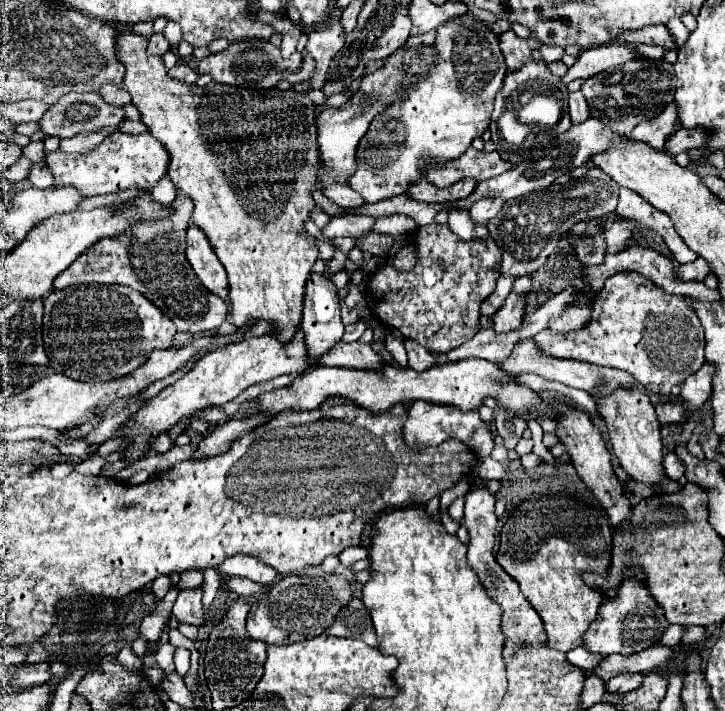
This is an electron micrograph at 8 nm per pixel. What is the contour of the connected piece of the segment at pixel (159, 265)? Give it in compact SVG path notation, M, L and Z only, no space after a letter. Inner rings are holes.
M178 195L172 203L172 217L164 221L148 221L142 225L134 225L120 233L120 237L108 237L86 249L64 273L60 273L54 281L54 289L81 285L85 283L101 283L126 285L146 299L150 299L156 307L160 307L178 327L178 333L202 335L214 331L228 315L228 305L212 295L196 277L186 259L186 231L190 227L192 217L192 199L186 195ZM112 271L112 277L100 277L102 273Z

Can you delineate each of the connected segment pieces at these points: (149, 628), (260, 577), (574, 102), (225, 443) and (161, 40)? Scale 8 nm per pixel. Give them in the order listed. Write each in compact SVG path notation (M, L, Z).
M170 573L170 581L172 581L172 585L170 585L170 591L166 593L166 597L158 603L156 611L154 611L152 615L148 615L148 617L142 621L142 625L140 625L140 633L142 633L150 643L156 643L156 641L160 639L160 635L162 635L166 623L168 623L170 609L172 609L176 597L178 597L178 591L180 591L180 589L176 587L178 581L180 581L180 573Z
M236 555L236 557L226 559L224 563L220 563L218 573L246 577L260 585L272 585L276 581L276 573L272 571L272 567L264 565L256 557L248 557L248 555Z
M578 91L578 93L570 93L568 97L568 109L570 109L570 117L572 117L572 123L582 123L590 117L590 111L588 111L588 103L584 99L584 95Z
M246 417L244 421L232 419L224 425L218 425L210 435L206 435L198 443L198 447L190 459L214 457L216 453L226 453L230 449L232 441L236 441L236 437L240 437L240 433L248 433L248 429L256 429L256 425L264 425L264 417Z
M154 33L154 35L150 37L148 53L152 53L152 55L164 55L168 49L170 49L170 43L166 41L164 33Z

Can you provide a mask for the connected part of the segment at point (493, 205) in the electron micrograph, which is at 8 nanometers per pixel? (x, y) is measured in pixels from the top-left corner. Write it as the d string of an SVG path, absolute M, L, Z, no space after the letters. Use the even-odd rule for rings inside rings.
M488 197L488 199L480 199L480 201L474 201L472 203L472 209L470 209L470 215L476 223L488 223L492 217L496 217L496 213L500 213L504 201L498 199L498 197Z

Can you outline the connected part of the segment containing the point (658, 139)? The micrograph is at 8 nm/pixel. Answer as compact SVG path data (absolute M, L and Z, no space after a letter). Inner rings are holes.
M670 103L656 119L652 119L650 123L640 123L636 125L636 129L626 135L628 141L642 141L642 143L648 143L652 145L654 149L664 150L664 143L666 143L666 137L676 129L676 123L678 123L678 117L676 117L676 105Z

